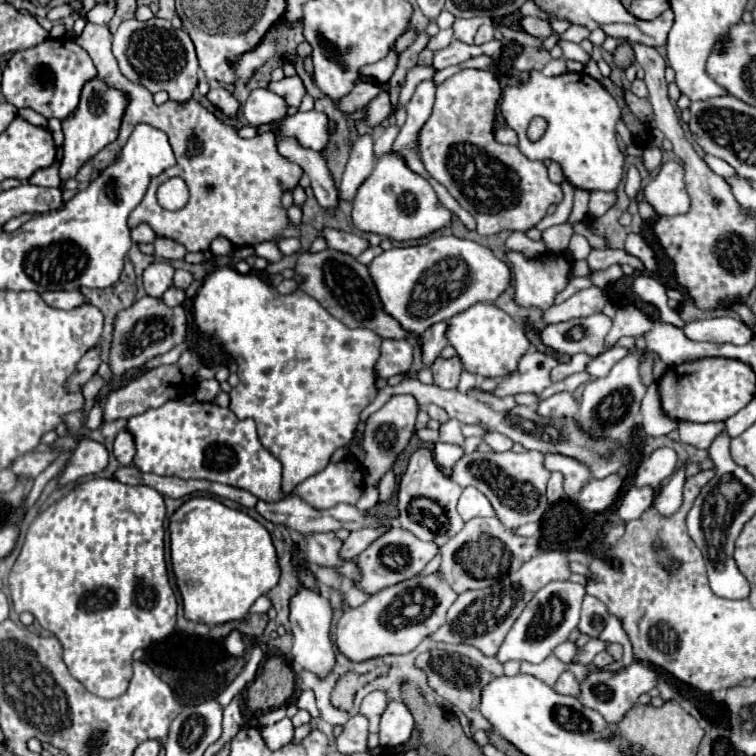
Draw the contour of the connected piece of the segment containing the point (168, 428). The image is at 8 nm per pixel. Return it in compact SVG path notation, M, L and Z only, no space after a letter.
M174 399L156 409L134 415L126 423L126 431L130 431L136 445L132 463L142 473L208 479L250 491L268 503L286 497L280 489L282 465L262 447L254 419L238 419L228 407L218 407L214 403L186 405L184 401Z

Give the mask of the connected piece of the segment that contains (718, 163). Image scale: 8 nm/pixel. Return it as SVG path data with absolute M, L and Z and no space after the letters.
M704 155L702 157L704 159L704 163L716 173L716 175L720 175L720 177L730 177L730 175L736 175L734 173L734 169L726 163L726 161L722 161L722 159L718 159L718 157L712 157L712 155Z

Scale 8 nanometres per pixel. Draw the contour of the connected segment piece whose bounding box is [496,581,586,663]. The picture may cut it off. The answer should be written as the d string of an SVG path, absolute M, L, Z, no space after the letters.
M552 581L546 587L542 587L532 601L526 605L522 615L516 619L514 627L506 635L504 643L498 649L498 661L506 663L510 659L516 661L530 661L540 663L544 661L560 643L564 643L570 635L570 631L578 625L580 617L580 605L586 591L584 585L572 583L572 581Z

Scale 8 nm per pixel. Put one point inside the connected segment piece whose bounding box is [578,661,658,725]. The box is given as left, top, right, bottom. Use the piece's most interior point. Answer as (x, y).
(611, 694)

